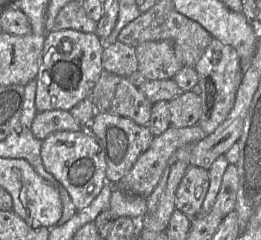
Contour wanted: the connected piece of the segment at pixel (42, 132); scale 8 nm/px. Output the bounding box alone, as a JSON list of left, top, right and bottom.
[31,109,87,141]

